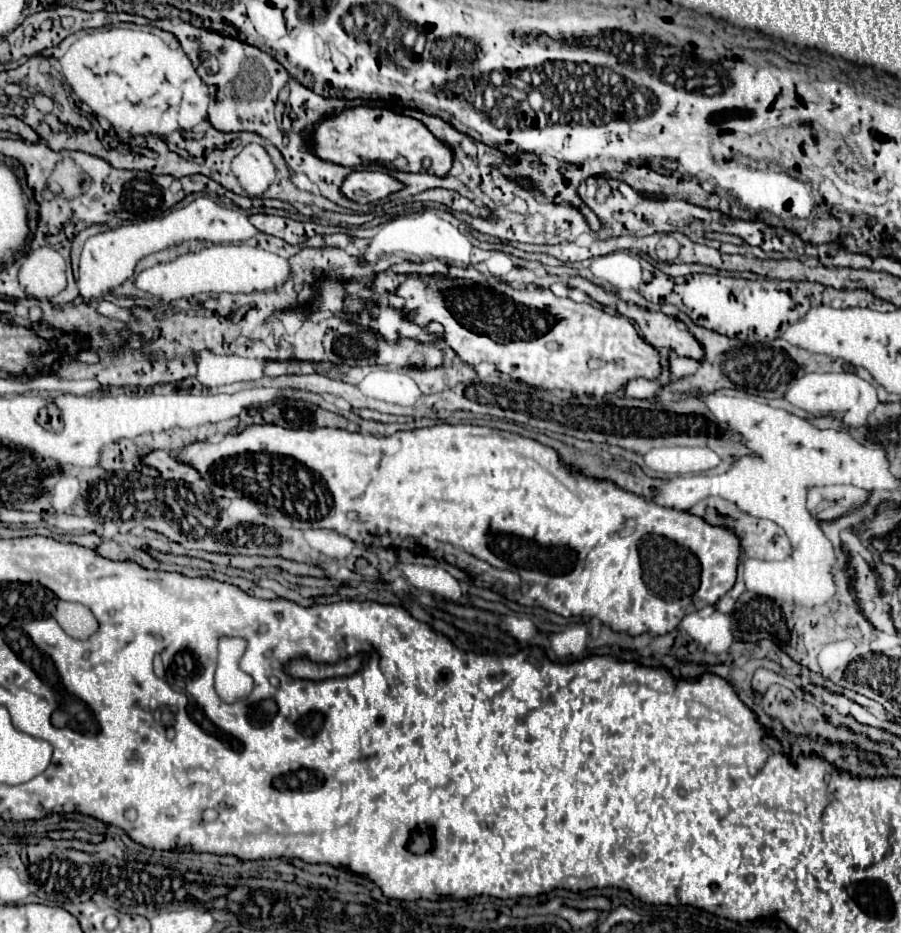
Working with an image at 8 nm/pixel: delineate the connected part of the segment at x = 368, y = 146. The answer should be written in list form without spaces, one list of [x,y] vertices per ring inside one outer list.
[[[360,105],[320,117],[312,127],[306,149],[322,161],[346,167],[382,165],[386,169],[432,175],[446,175],[452,167],[452,151],[444,143],[438,143],[422,123],[384,107]]]

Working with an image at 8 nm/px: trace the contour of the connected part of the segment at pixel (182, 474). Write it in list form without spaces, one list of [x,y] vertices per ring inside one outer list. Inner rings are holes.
[[[150,451],[148,455],[140,457],[142,465],[156,469],[162,479],[174,479],[174,481],[194,481],[198,479],[198,473],[192,467],[186,467],[184,463],[178,463],[170,453],[166,451]]]

